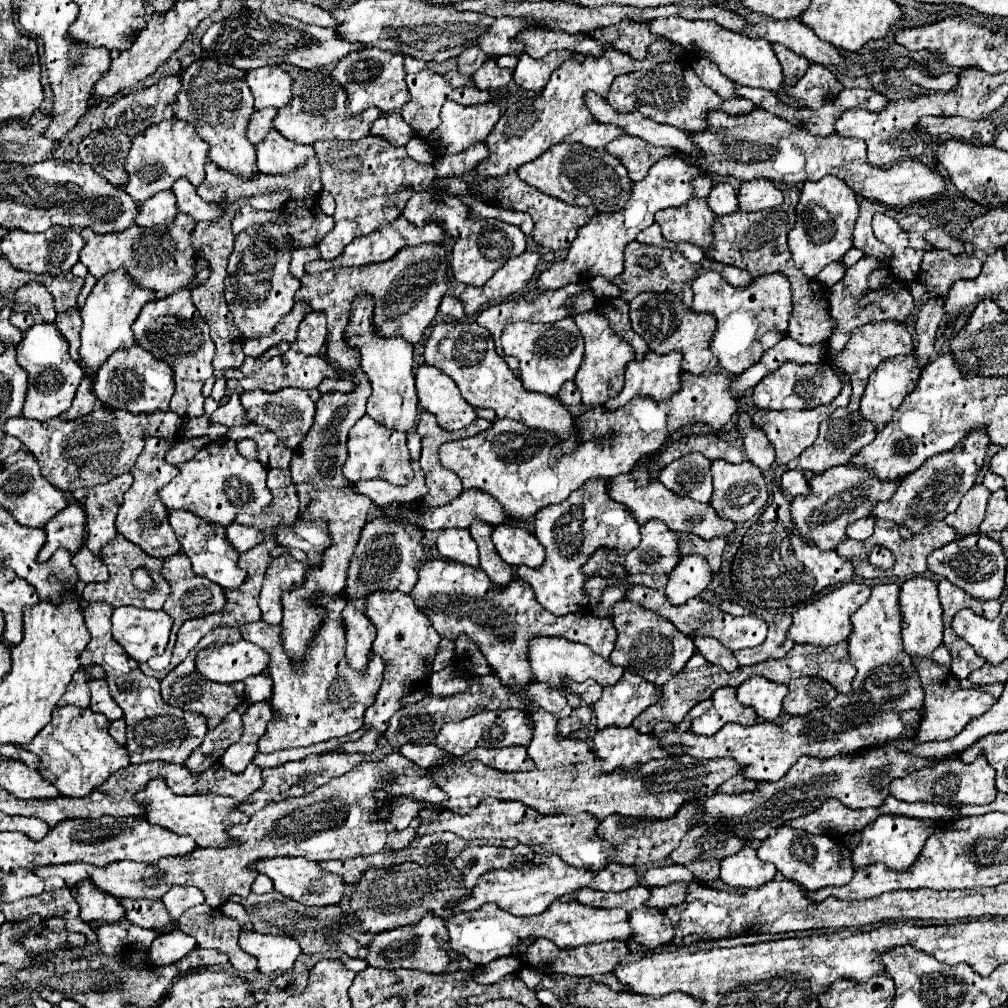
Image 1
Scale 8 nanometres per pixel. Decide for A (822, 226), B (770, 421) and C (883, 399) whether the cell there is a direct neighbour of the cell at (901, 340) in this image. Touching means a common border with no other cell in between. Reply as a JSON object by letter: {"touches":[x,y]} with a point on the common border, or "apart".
{"A":"apart","B":{"touches":[849,386]},"C":{"touches":[875,370]}}

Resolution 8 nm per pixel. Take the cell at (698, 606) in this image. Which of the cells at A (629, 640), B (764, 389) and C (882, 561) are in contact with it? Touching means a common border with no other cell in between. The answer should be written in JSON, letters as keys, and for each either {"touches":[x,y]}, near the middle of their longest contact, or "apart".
{"A":{"touches":[660,615]},"B":"apart","C":"apart"}

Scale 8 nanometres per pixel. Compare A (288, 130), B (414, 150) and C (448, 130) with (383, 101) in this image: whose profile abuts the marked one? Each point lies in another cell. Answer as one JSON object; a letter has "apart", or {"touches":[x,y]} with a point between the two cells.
{"A":{"touches":[347,97]},"B":"apart","C":"apart"}

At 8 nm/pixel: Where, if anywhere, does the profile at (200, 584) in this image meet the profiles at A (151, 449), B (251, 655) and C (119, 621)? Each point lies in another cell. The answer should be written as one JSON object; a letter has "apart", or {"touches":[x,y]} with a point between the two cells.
{"A":{"touches":[172,555]},"B":"apart","C":{"touches":[170,617]}}

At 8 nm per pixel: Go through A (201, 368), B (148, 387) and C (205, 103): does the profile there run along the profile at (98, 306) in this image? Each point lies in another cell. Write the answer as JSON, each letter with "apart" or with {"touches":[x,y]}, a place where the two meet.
{"A":{"touches":[138,316]},"B":{"touches":[112,353]},"C":"apart"}

